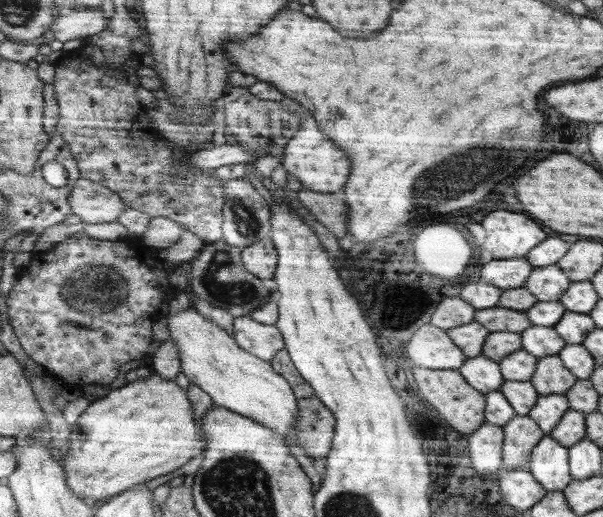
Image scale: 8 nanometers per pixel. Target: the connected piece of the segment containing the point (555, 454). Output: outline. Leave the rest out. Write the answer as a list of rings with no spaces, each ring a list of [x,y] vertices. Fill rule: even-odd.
[[[548,435],[537,442],[527,465],[533,467],[532,475],[547,491],[563,491],[571,483],[567,449]]]

